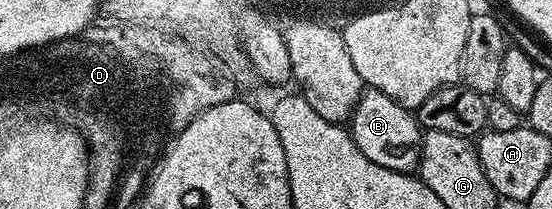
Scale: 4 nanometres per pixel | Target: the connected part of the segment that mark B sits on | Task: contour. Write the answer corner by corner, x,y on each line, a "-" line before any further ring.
365,88
360,94
358,103
352,108
350,132
358,151
362,151
370,163
378,163
378,167
399,173
412,173
419,166
422,136
420,124
413,110
402,107
390,99
390,95
382,95
382,91

